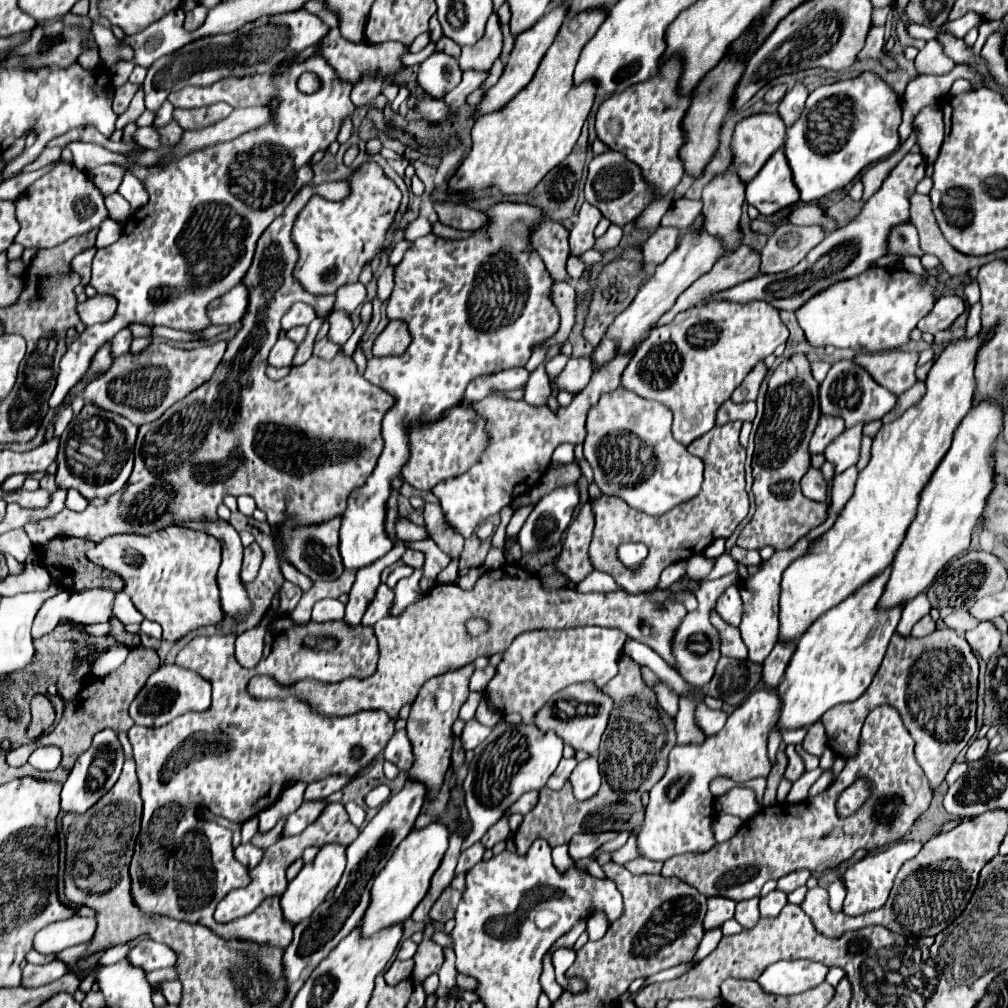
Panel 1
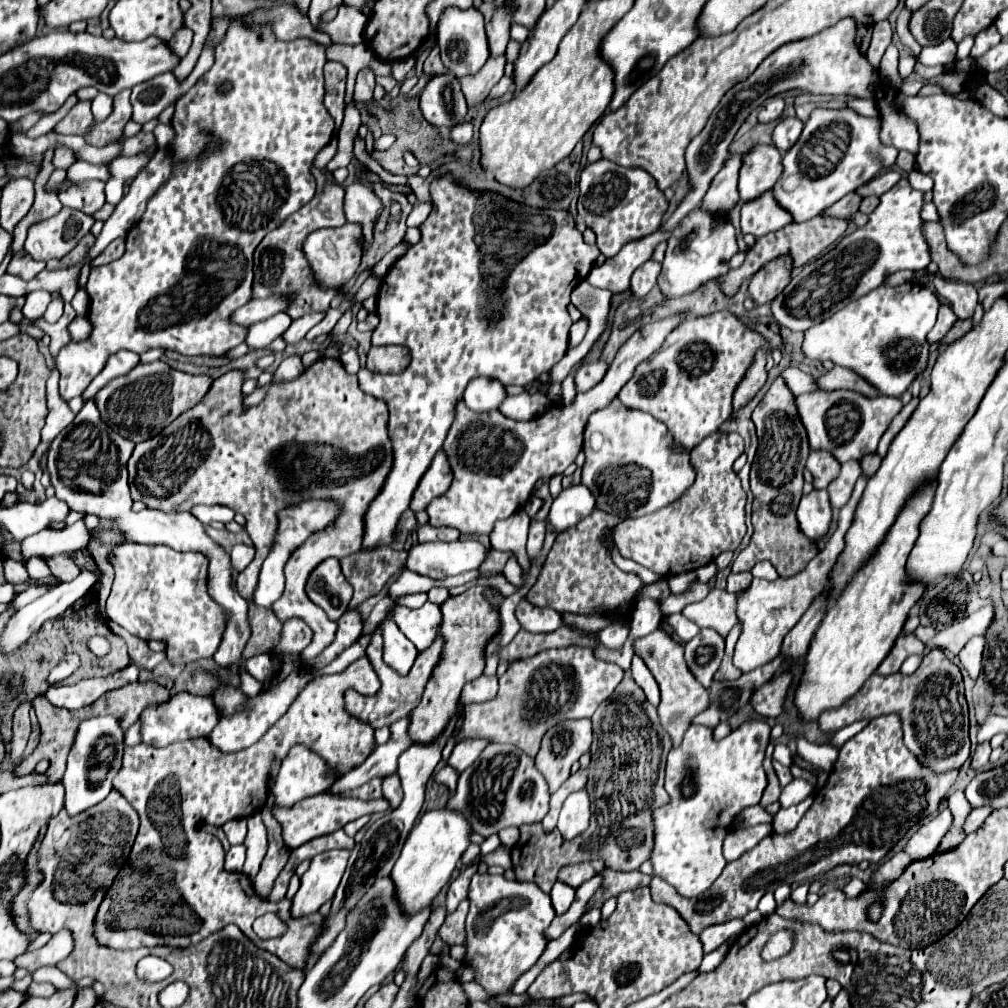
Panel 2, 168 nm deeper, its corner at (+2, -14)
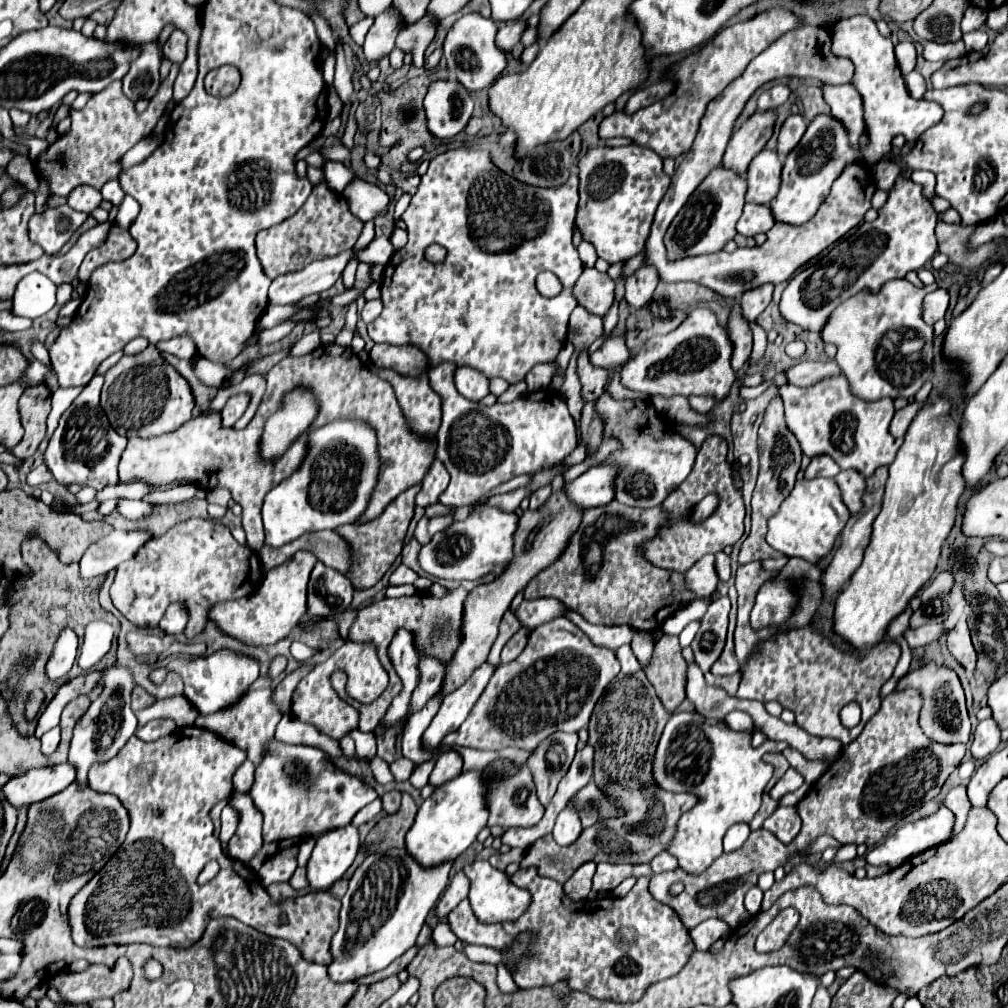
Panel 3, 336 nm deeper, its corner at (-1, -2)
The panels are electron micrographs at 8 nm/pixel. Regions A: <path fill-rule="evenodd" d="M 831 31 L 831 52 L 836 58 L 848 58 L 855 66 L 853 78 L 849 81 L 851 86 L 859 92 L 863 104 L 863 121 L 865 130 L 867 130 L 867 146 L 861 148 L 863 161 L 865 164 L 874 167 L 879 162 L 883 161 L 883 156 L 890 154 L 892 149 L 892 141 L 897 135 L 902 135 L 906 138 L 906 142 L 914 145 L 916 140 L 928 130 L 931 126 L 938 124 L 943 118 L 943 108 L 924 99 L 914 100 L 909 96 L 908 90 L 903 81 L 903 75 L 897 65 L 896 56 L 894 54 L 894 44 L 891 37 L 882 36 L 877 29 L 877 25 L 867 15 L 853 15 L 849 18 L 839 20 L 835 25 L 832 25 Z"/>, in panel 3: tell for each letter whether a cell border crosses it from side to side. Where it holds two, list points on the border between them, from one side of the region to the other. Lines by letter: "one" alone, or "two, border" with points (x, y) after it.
A: one

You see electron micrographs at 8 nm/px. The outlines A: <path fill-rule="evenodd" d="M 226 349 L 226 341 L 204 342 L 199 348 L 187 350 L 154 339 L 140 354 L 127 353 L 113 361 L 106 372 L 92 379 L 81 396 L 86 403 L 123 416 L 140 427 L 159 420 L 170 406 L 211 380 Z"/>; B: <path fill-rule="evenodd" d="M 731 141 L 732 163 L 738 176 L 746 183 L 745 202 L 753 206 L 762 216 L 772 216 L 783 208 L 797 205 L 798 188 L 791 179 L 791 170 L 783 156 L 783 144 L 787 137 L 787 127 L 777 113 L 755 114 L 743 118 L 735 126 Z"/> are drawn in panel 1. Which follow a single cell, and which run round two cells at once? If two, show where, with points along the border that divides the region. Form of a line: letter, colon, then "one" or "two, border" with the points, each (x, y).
A: one
B: two, border (782, 147), (764, 165), (746, 183)

